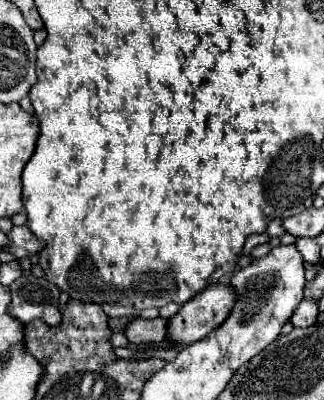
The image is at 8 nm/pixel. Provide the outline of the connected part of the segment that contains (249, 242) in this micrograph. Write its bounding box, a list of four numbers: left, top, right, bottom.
[241,233,270,255]

